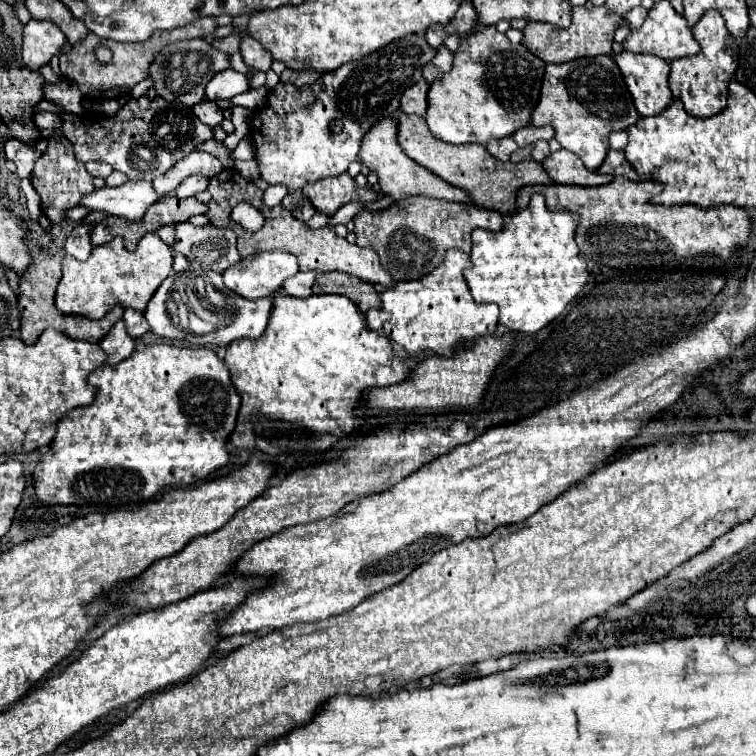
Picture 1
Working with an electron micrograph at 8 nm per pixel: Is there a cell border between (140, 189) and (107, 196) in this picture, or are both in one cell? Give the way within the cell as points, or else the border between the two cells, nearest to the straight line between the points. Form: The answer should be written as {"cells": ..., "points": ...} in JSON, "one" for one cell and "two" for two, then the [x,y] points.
{"cells":"one","points":[[123,191]]}

